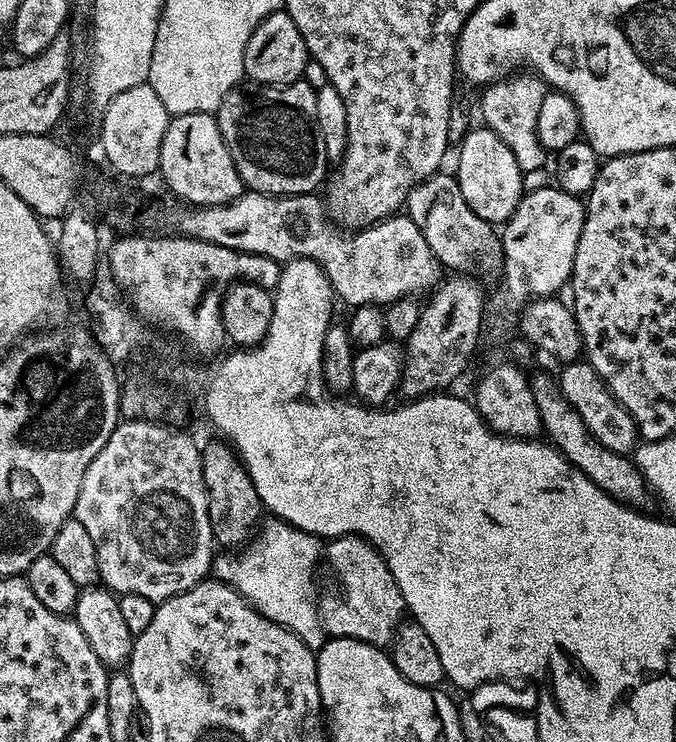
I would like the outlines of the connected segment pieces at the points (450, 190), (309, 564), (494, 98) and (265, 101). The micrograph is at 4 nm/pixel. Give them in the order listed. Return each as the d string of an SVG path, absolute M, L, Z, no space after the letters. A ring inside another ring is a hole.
M441 170L410 190L406 215L412 219L414 226L418 226L418 230L422 230L426 246L430 246L434 258L445 269L452 268L448 270L456 274L475 273L485 281L495 276L497 279L504 271L504 251L497 229L478 218L478 214L466 206L466 198L462 198L455 175L448 173L447 176L446 172Z
M268 518L247 544L231 554L220 555L212 562L211 575L215 579L242 594L270 622L302 638L308 648L319 650L324 645L326 633L320 621L318 596L312 593L312 575L316 563L322 560L322 544L317 537L290 526L285 520Z
M513 74L503 80L497 80L495 84L489 84L483 89L484 97L478 100L478 116L483 123L514 153L514 159L518 166L526 174L536 172L544 164L546 153L542 142L538 138L538 113L542 111L542 102L550 91L535 74ZM528 75L528 76L520 76Z
M304 79L293 84L248 82L234 87L228 91L226 98L222 98L222 106L214 115L230 150L230 158L234 158L234 166L247 191L261 192L263 196L306 196L315 193L316 187L325 183L330 172L330 161L326 145L322 142L322 129L318 127L316 89L311 88Z

